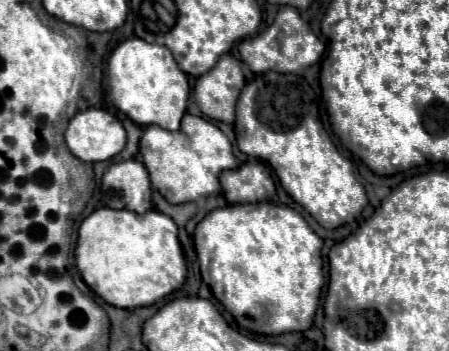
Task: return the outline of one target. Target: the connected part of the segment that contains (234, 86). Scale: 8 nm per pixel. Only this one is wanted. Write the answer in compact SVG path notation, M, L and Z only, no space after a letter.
M224 54L210 72L198 78L194 86L194 98L204 116L232 124L236 100L242 86L244 74L240 60L232 54Z

